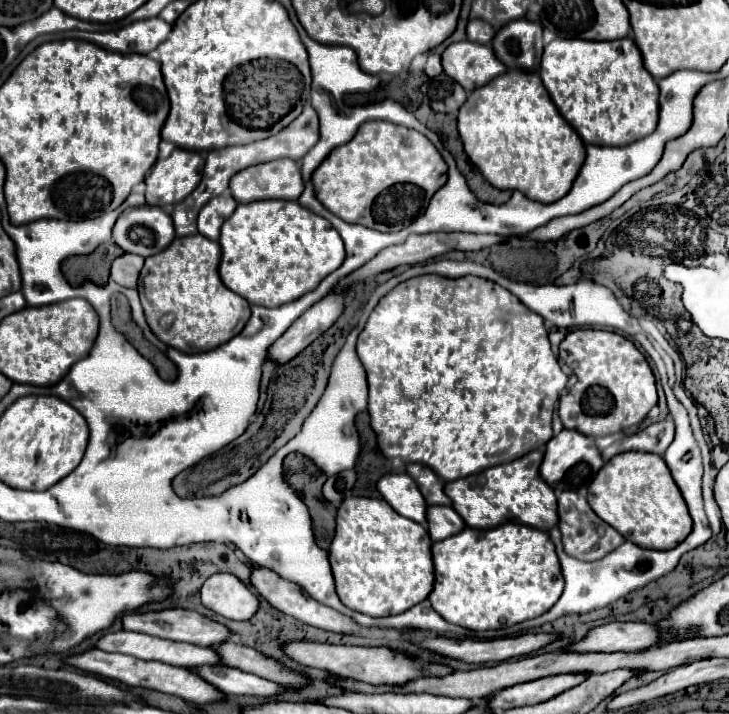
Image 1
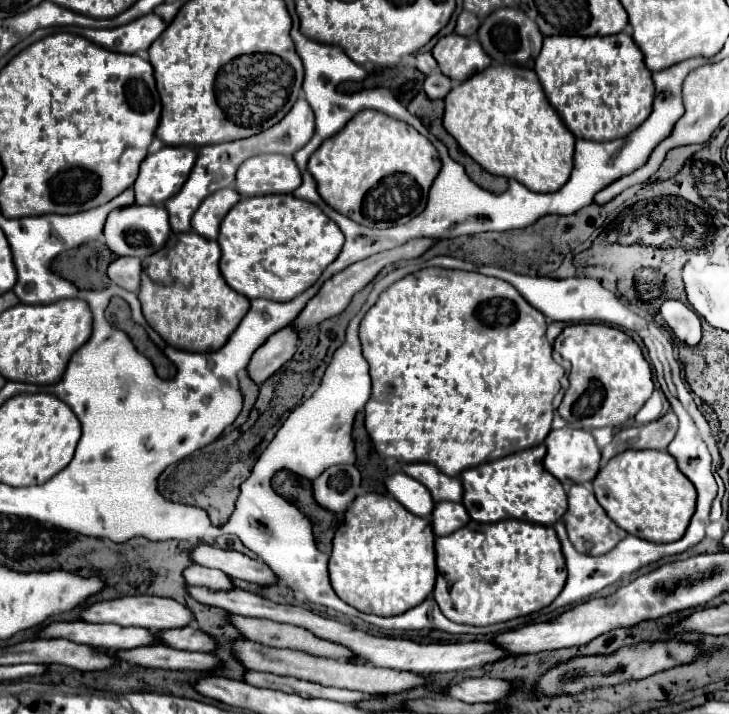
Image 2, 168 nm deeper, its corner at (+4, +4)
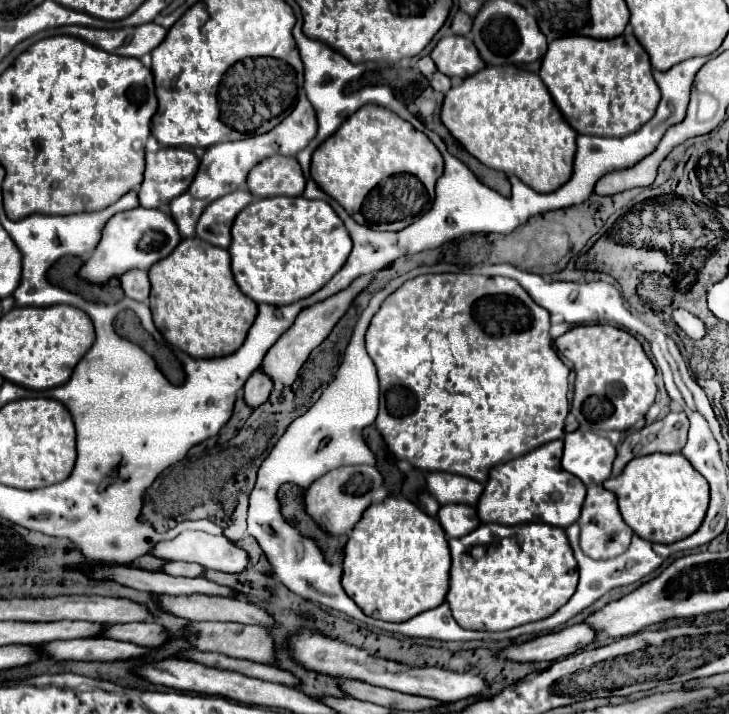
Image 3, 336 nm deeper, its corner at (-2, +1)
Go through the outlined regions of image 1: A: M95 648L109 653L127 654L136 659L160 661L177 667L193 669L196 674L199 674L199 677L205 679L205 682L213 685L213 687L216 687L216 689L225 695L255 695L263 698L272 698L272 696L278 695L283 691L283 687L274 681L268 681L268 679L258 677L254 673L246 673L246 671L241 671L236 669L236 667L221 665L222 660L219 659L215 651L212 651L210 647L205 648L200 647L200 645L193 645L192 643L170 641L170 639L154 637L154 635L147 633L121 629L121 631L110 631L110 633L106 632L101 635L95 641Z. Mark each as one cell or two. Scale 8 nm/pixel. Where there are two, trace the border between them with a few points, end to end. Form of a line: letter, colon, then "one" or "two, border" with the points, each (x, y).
A: two, border (220, 665), (197, 665), (192, 668)

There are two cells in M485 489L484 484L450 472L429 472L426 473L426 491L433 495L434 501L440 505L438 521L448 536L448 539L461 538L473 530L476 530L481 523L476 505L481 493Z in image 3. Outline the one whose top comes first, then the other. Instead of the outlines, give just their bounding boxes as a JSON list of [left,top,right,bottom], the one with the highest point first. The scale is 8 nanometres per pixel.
[[426,472,485,506],[437,503,482,539]]

